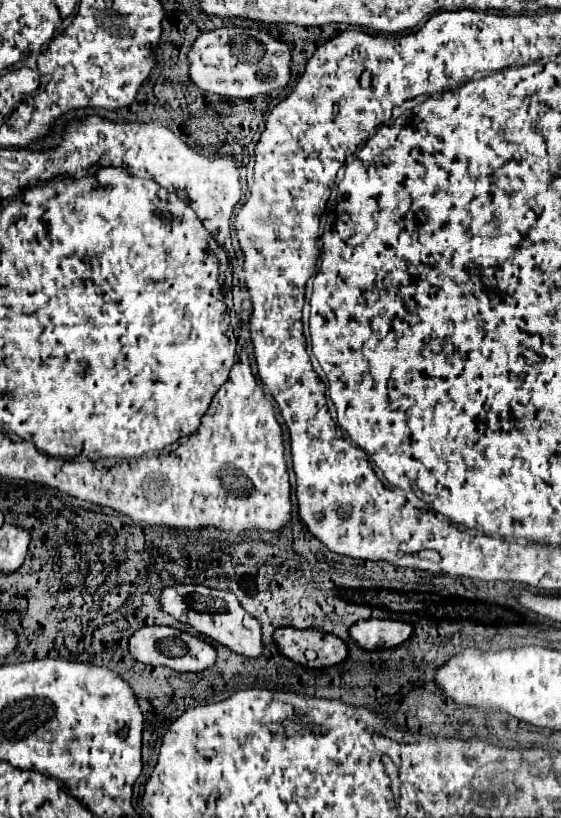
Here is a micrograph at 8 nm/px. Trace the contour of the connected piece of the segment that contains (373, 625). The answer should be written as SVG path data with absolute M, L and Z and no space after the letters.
M361 620L351 628L351 636L355 642L367 650L377 648L393 648L405 642L413 632L413 626L409 622L399 620Z

